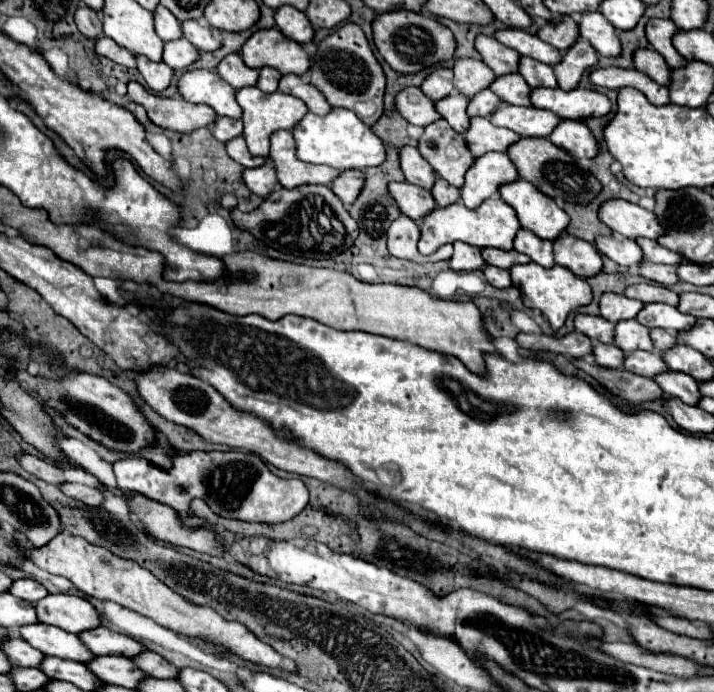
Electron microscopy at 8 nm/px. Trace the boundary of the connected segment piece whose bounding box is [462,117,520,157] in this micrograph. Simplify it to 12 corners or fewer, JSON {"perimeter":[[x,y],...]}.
{"perimeter":[[472,117],[462,137],[474,157],[506,151],[520,139],[494,127],[486,117]]}

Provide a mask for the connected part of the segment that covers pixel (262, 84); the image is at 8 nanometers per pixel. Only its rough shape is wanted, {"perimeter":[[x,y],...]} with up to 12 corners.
{"perimeter":[[270,67],[260,69],[256,87],[264,93],[278,89],[282,75]]}

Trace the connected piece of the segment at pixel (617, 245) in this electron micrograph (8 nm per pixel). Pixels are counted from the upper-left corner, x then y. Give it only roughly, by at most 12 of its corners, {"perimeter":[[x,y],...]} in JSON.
{"perimeter":[[618,233],[598,235],[602,255],[624,267],[644,259],[634,239]]}

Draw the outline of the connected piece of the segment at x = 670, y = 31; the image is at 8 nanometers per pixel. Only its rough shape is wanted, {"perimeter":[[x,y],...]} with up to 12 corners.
{"perimeter":[[650,19],[646,37],[670,67],[686,65],[672,45],[670,19]]}

